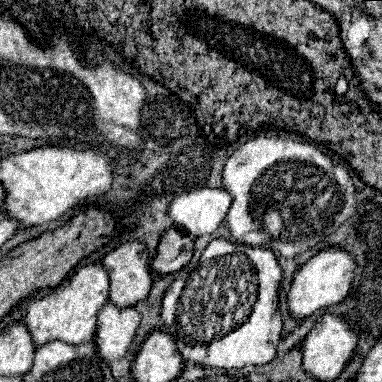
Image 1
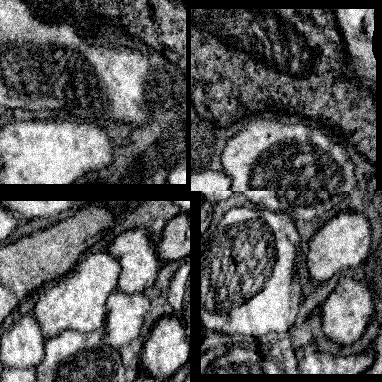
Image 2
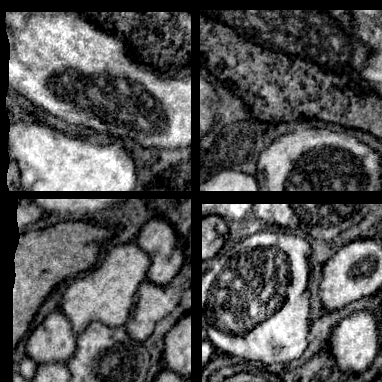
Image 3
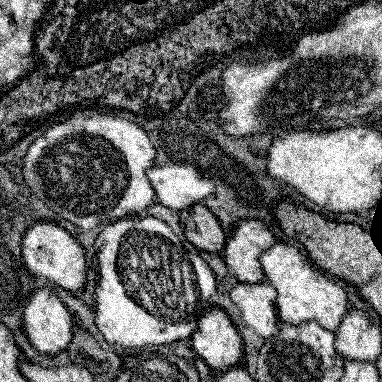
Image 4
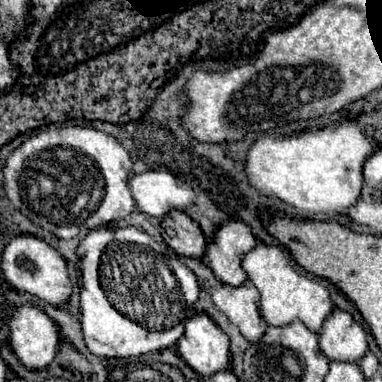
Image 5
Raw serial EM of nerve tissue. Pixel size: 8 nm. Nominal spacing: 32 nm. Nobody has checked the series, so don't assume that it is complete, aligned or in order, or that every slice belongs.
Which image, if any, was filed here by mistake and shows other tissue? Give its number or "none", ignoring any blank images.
none

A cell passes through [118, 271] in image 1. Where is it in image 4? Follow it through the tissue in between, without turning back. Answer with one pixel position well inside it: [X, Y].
[251, 239]

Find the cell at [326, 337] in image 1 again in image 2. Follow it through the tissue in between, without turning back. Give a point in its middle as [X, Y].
[347, 311]

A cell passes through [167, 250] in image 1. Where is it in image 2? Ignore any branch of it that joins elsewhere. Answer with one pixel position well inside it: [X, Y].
[182, 235]

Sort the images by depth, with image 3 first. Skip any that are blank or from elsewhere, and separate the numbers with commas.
3, 5, 4, 2, 1

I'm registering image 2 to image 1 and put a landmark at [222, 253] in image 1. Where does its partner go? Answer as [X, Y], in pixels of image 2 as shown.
[242, 218]

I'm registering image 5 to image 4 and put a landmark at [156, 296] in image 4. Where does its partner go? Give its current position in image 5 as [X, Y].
[138, 303]

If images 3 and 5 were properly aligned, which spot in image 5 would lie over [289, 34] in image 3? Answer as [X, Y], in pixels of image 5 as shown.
[100, 34]

